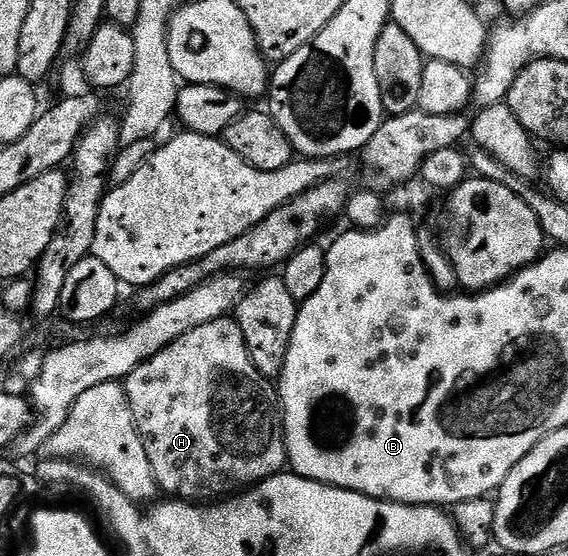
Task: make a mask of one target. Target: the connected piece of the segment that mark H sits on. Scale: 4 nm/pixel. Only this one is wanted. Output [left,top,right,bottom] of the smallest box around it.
[123,318,287,502]

